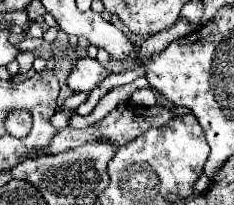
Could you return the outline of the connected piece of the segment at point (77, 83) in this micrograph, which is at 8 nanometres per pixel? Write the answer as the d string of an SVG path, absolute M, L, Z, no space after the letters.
M82 57L76 61L74 71L68 77L68 87L72 89L72 93L86 93L90 95L92 89L104 81L110 75L110 71L106 67L102 67L96 59L90 57Z

